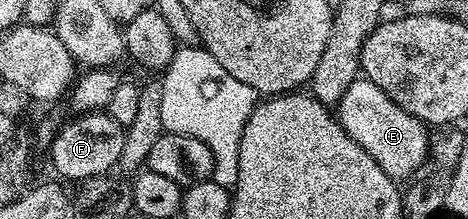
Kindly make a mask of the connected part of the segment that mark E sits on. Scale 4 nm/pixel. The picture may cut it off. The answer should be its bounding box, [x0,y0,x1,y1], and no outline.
[336,77,432,180]

